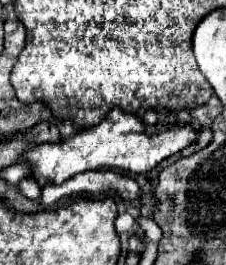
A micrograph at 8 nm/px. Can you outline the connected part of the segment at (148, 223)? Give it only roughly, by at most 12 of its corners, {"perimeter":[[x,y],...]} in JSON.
{"perimeter":[[150,217],[136,219],[146,241],[160,241],[160,229]]}

